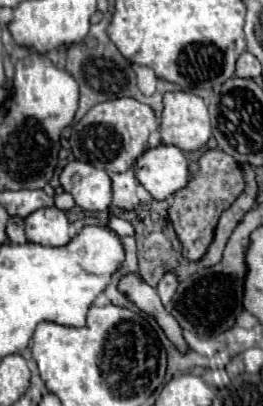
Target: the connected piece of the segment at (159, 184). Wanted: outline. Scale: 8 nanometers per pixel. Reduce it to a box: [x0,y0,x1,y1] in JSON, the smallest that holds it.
[135,144,189,200]

